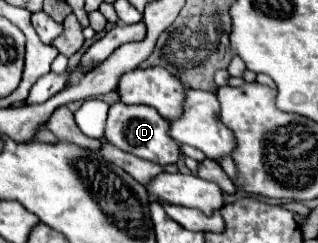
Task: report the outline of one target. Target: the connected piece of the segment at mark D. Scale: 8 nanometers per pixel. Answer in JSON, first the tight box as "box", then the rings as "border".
{"box":[104,102,180,168],"border":[[[114,102],[108,110],[104,138],[116,148],[164,168],[168,164],[178,162],[180,158],[180,146],[176,140],[172,140],[172,136],[168,136],[168,128],[170,124],[150,106],[128,106],[128,104],[124,106],[122,102]]]}

